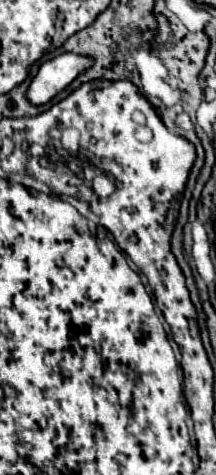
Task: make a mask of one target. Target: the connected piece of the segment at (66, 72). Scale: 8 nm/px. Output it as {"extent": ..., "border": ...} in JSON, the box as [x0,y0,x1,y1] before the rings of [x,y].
{"extent":[28,53,94,105],"border":[[[62,53],[46,63],[40,65],[38,75],[32,79],[28,87],[28,101],[34,105],[44,105],[52,97],[56,97],[60,91],[64,91],[80,73],[90,69],[94,65],[94,59],[88,55],[76,55],[76,53]]]}

